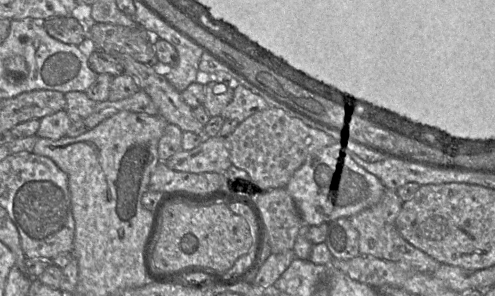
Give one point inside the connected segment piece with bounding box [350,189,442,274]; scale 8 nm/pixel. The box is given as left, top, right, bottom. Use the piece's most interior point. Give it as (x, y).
(378, 236)

